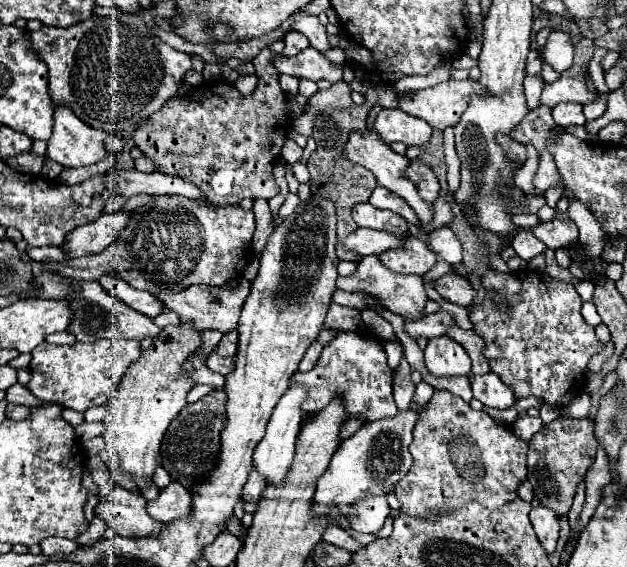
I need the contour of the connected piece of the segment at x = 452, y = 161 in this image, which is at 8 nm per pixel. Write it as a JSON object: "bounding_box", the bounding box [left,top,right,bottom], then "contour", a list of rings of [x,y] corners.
{"bounding_box":[443,127,460,193],"contour":[[[447,127],[443,131],[443,147],[447,164],[447,182],[451,193],[460,185],[460,161],[455,149],[454,128]]]}

